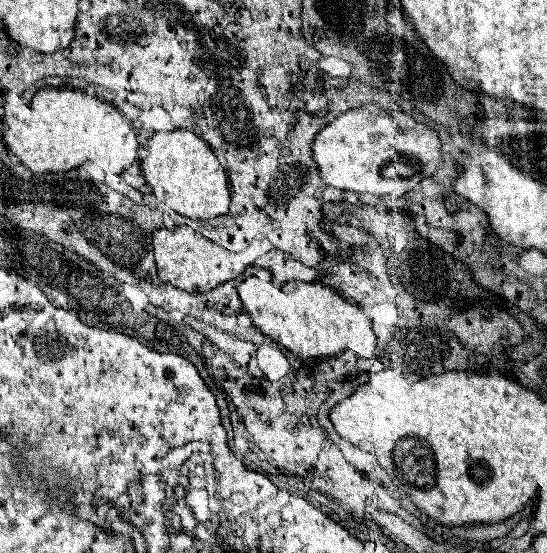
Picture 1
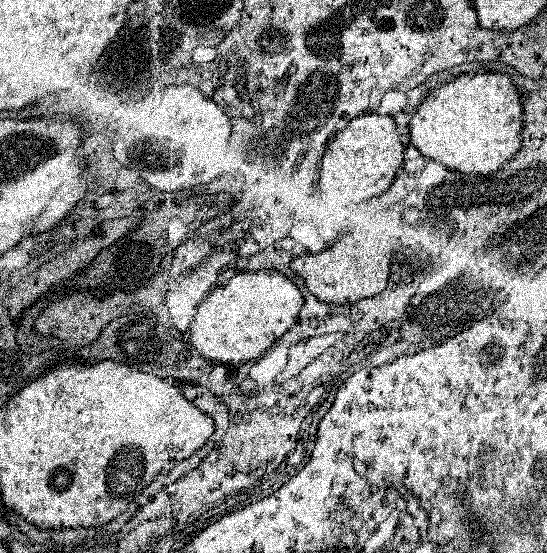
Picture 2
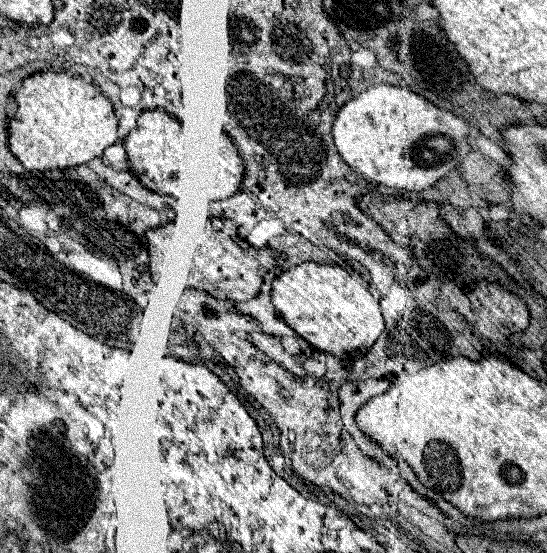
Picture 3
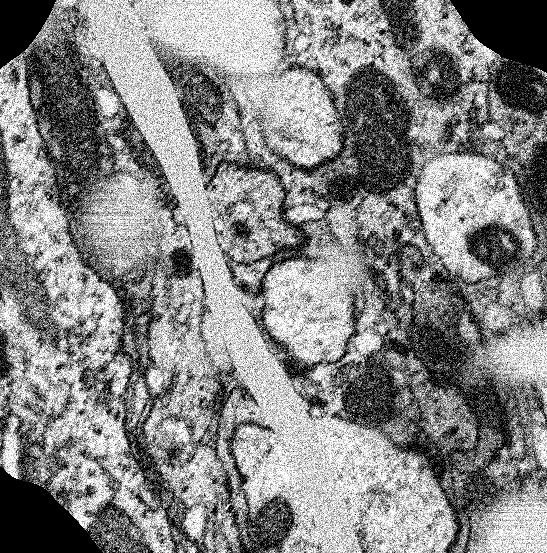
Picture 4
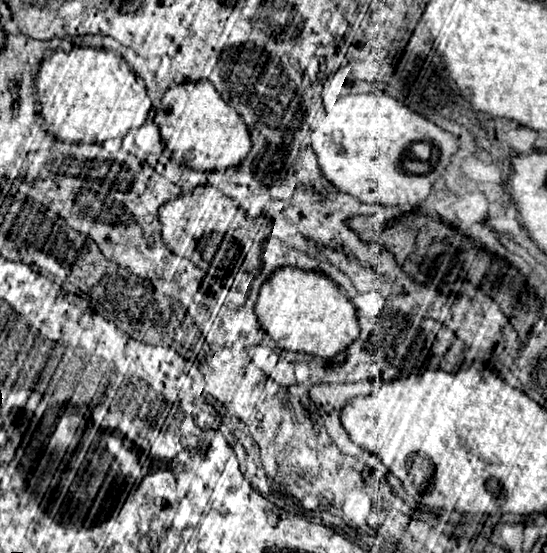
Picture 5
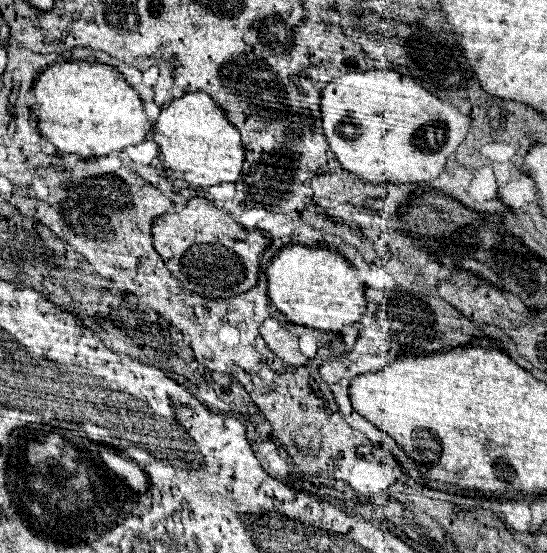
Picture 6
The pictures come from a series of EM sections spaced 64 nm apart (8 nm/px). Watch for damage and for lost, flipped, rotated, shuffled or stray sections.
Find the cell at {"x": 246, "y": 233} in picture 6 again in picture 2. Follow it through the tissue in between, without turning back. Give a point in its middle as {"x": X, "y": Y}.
{"x": 359, "y": 265}

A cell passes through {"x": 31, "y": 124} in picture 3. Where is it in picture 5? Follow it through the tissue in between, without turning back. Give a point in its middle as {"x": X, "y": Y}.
{"x": 89, "y": 94}

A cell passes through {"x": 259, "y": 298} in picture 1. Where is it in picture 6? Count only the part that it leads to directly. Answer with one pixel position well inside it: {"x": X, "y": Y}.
{"x": 312, "y": 286}

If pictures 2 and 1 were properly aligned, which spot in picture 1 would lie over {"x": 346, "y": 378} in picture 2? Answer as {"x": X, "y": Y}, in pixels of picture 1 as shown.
{"x": 196, "y": 366}

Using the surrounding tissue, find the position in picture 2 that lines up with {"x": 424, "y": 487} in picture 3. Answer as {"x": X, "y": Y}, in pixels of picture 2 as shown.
{"x": 141, "y": 489}

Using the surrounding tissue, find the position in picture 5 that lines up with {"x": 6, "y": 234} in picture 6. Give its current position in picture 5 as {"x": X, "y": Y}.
{"x": 13, "y": 215}

